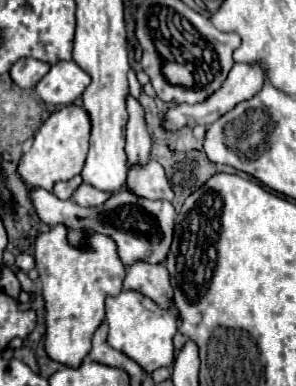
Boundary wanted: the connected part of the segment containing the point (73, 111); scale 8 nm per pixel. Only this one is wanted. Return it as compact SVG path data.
M71 104L53 112L35 134L33 146L21 158L19 176L23 178L25 186L45 188L51 192L55 182L71 180L75 174L79 174L83 170L89 152L89 134L91 134L91 120L83 106Z

